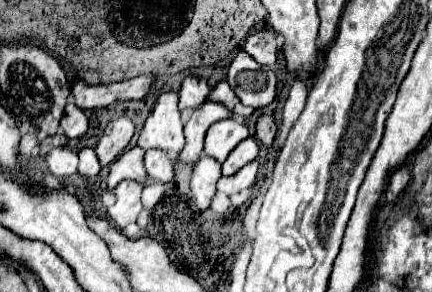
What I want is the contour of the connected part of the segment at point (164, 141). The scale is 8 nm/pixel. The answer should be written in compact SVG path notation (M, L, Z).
M164 92L158 96L152 114L146 118L146 124L140 132L138 146L144 150L160 148L172 156L184 148L184 132L176 92Z

